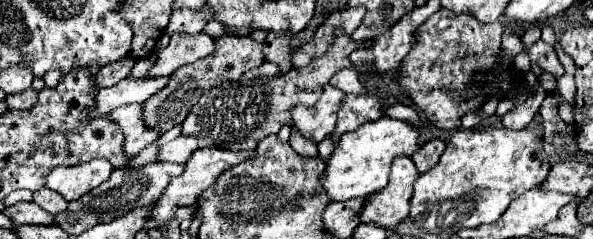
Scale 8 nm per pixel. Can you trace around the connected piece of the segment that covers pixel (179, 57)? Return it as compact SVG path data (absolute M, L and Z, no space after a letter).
M205 33L197 35L175 35L165 49L157 51L157 59L149 69L147 77L169 77L179 65L195 63L213 53L213 37Z

